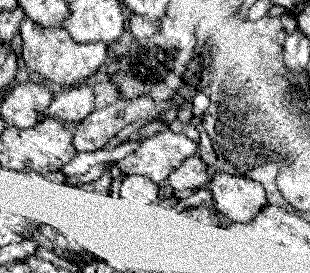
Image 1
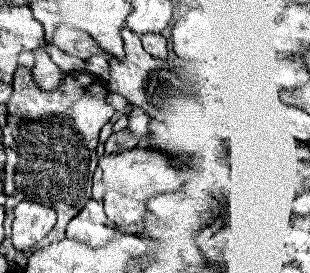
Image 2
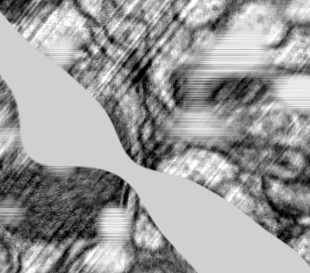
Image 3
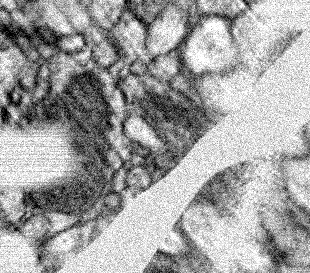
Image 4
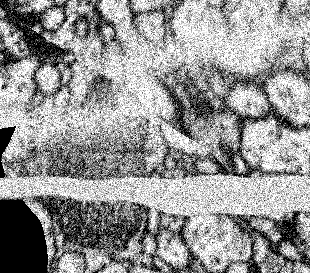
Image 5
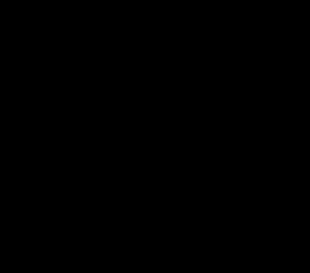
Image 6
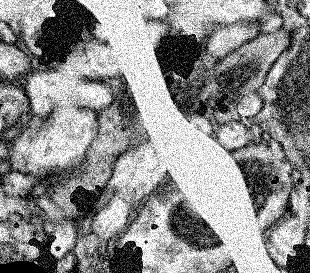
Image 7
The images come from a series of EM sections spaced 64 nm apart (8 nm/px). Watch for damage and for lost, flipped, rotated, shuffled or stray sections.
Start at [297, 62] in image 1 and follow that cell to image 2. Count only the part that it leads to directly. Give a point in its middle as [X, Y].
[1, 92]

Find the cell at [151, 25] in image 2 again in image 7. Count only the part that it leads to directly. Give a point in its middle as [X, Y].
[236, 3]

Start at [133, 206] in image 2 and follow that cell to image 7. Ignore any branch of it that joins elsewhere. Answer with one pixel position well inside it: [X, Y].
[235, 135]

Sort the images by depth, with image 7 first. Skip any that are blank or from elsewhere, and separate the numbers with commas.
7, 4, 5, 1, 3, 2

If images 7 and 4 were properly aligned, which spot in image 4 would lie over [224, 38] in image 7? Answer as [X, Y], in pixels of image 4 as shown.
[167, 66]

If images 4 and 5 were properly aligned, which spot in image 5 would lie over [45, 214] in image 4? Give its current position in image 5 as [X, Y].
[77, 252]

